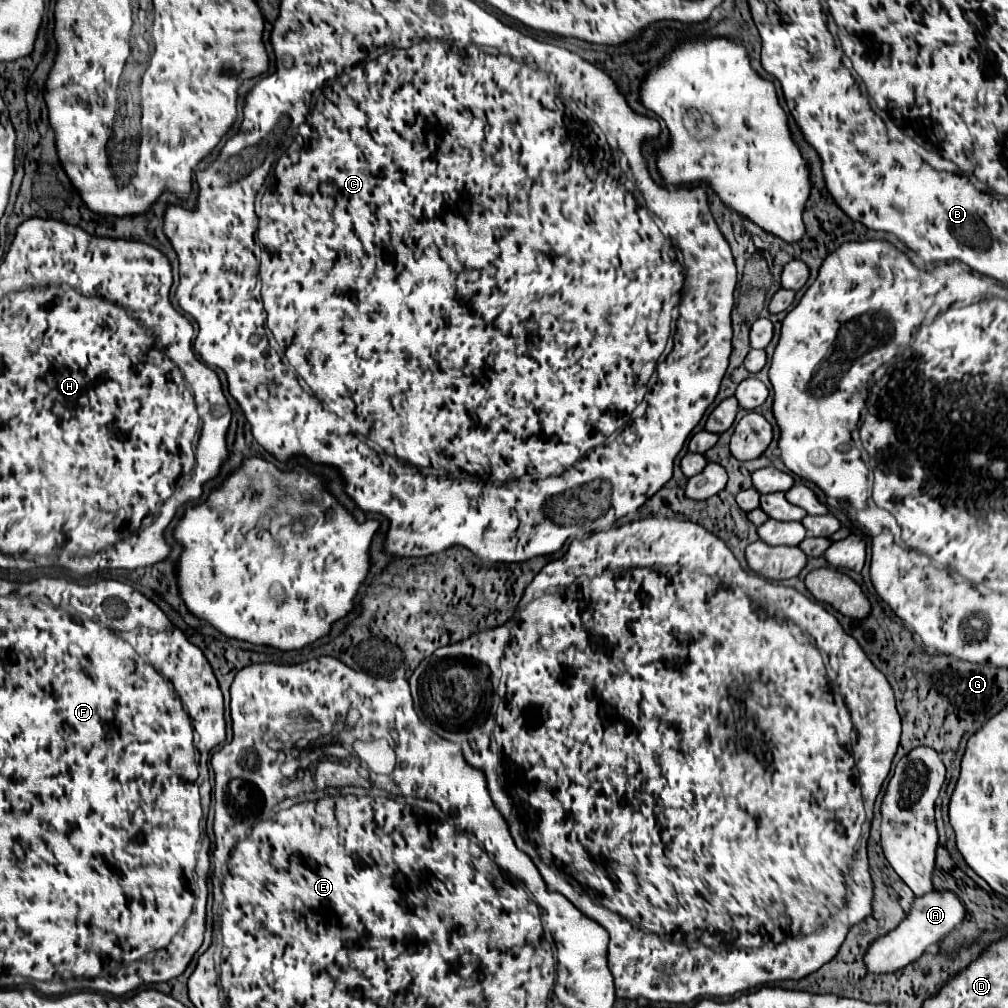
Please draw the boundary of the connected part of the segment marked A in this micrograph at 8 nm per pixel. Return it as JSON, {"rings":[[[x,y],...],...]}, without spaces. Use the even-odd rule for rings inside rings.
{"rings":[[[929,892],[921,898],[915,898],[913,910],[909,916],[893,930],[883,934],[881,938],[873,940],[863,956],[865,968],[871,974],[891,974],[907,964],[915,962],[925,950],[929,950],[933,944],[937,944],[943,936],[947,936],[957,924],[961,924],[965,918],[965,906],[961,906],[959,898],[953,898],[953,894],[941,894],[941,892]]]}

